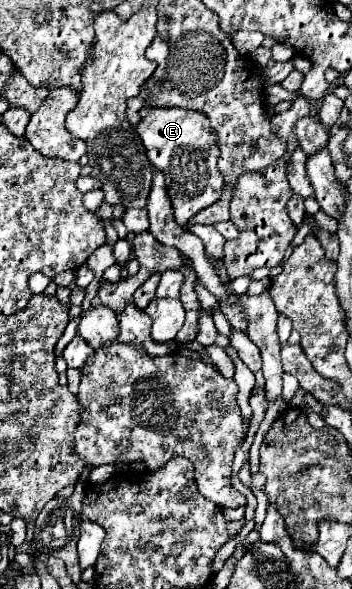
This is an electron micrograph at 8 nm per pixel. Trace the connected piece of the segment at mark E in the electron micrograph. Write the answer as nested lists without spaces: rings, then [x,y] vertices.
[[[142,108],[136,132],[144,142],[152,166],[164,174],[166,192],[172,202],[174,218],[180,226],[220,198],[224,188],[224,176],[216,166],[220,150],[216,146],[216,136],[202,112],[180,108]]]

